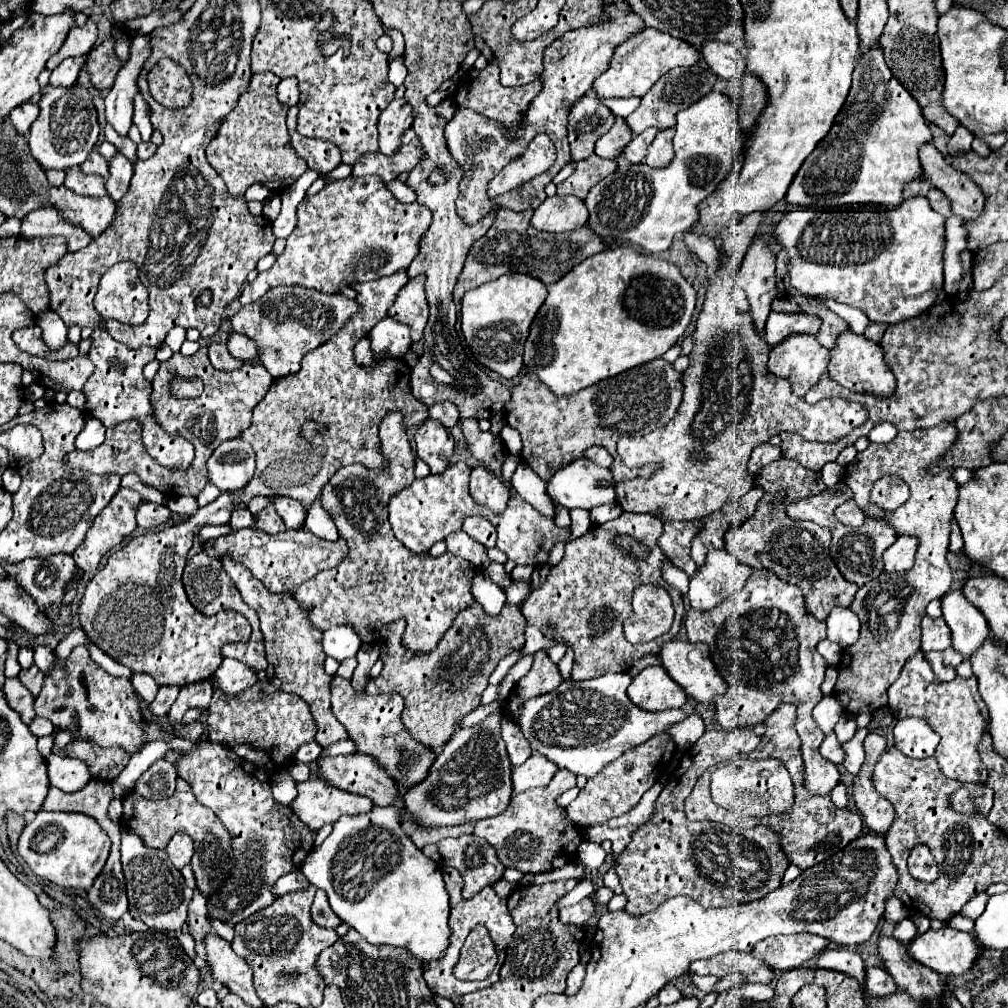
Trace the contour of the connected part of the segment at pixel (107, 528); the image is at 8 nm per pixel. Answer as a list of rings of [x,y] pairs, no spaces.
[[[119,488],[115,498],[109,502],[109,506],[105,506],[105,510],[101,510],[101,514],[93,520],[93,526],[89,528],[87,536],[85,536],[85,542],[73,552],[73,558],[77,562],[77,566],[85,572],[95,572],[103,560],[103,556],[107,552],[111,552],[117,544],[121,544],[135,528],[135,510],[137,510],[137,504],[141,502],[141,496],[139,492],[135,490],[129,490],[129,488]]]

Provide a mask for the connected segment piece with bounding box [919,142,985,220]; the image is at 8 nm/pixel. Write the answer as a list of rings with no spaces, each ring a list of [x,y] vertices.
[[[927,142],[919,150],[921,170],[923,178],[929,180],[935,188],[939,188],[951,202],[953,214],[969,220],[981,214],[985,196],[979,190],[977,184],[971,182],[971,178],[953,166],[941,156],[941,152],[933,146],[933,142]]]

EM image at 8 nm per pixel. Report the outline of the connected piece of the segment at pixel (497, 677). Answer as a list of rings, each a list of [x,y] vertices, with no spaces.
[[[513,650],[511,654],[507,654],[505,658],[501,658],[501,662],[497,664],[497,668],[493,670],[493,674],[489,676],[489,678],[493,678],[493,680],[489,680],[489,684],[501,684],[503,682],[503,678],[509,674],[509,670],[513,668],[513,664],[515,662],[519,662],[521,660],[521,656],[523,656],[523,652],[521,650]]]

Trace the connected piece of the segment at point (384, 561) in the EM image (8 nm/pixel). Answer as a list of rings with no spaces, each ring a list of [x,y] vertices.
[[[391,412],[383,422],[379,430],[381,446],[385,458],[389,458],[389,470],[369,470],[359,464],[343,466],[337,470],[337,474],[323,486],[321,500],[323,508],[331,514],[331,518],[337,524],[339,536],[347,540],[349,551],[347,558],[331,570],[323,570],[317,576],[309,578],[295,590],[297,604],[307,612],[311,626],[325,632],[333,626],[351,626],[363,644],[371,644],[371,638],[379,638],[379,630],[395,622],[397,618],[405,618],[406,628],[403,634],[403,644],[411,648],[413,652],[431,652],[439,638],[447,632],[447,628],[453,624],[457,614],[465,610],[465,606],[471,606],[475,602],[471,594],[471,584],[477,574],[477,568],[471,562],[465,562],[449,552],[445,552],[439,558],[431,558],[429,554],[413,554],[409,548],[405,548],[401,542],[397,542],[391,526],[389,526],[389,512],[387,504],[393,494],[399,494],[401,488],[409,486],[415,480],[413,466],[415,458],[411,454],[411,446],[407,442],[407,434],[403,428],[403,416],[399,412]]]

